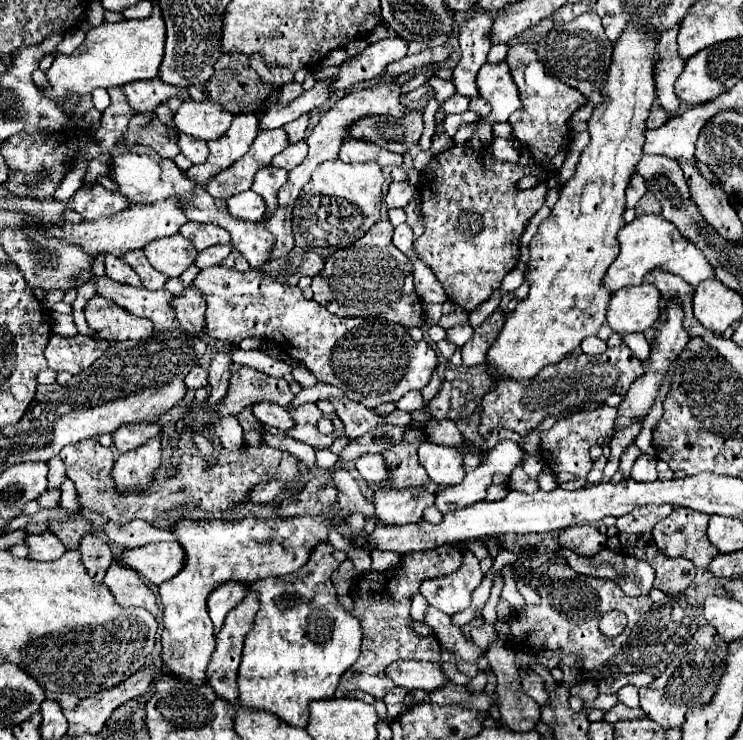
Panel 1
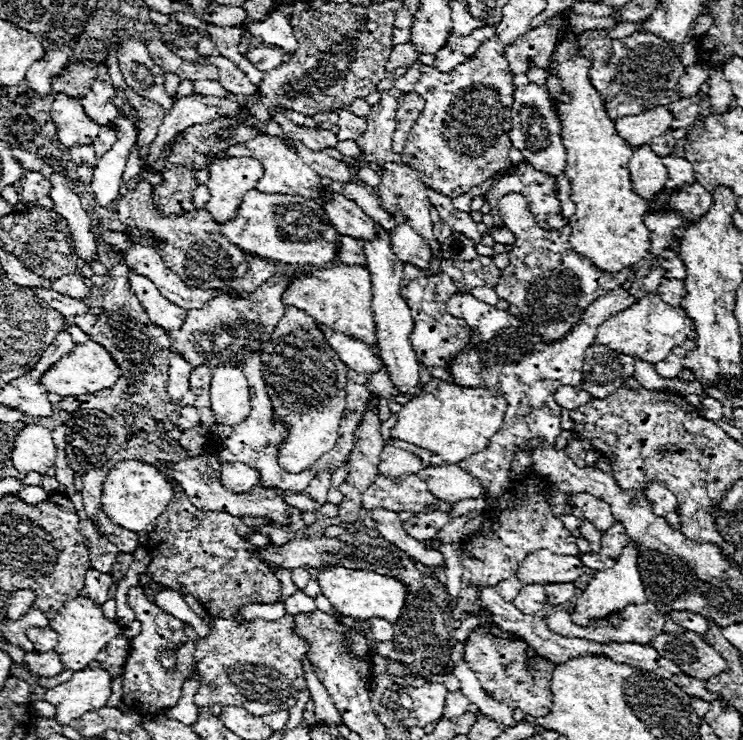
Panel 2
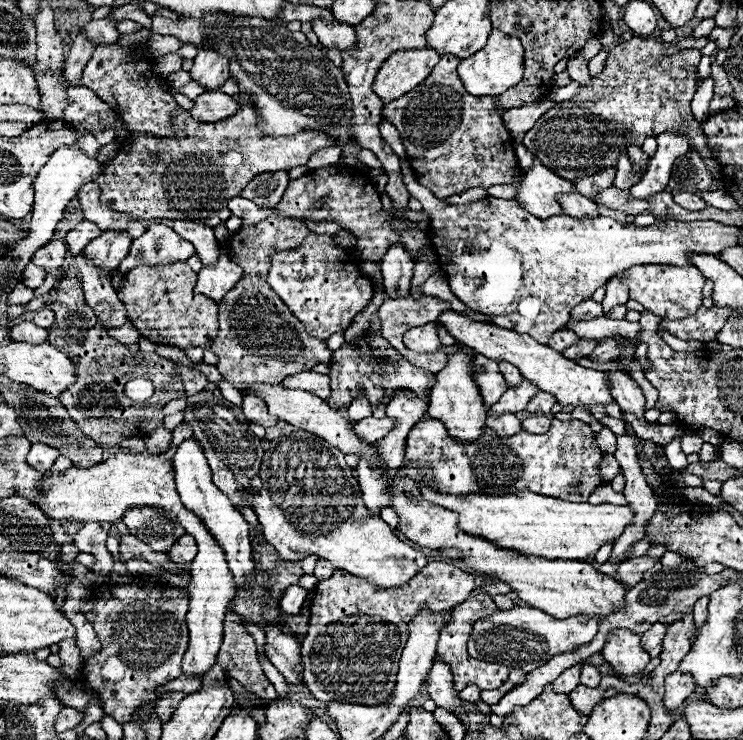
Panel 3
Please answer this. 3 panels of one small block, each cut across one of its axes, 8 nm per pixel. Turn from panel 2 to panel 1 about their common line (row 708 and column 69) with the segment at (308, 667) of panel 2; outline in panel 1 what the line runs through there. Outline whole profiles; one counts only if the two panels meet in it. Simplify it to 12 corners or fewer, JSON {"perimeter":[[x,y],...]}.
{"perimeter":[[56,314],[52,332],[58,336],[78,334],[70,314]]}

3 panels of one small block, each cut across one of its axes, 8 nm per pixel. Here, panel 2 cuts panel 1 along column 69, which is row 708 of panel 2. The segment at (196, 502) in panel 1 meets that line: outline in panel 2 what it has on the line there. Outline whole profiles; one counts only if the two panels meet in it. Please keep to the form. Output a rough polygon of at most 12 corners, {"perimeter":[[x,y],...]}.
{"perimeter":[[448,692],[444,718],[478,712],[462,692]]}

